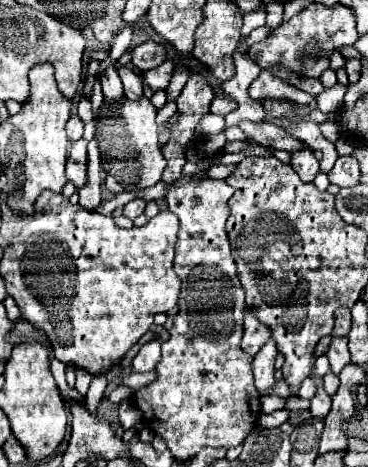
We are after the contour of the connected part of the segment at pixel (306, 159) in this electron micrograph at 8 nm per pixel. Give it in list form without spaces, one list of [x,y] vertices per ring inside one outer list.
[[[303,144],[301,150],[291,152],[291,168],[303,182],[311,182],[315,178],[315,174],[319,172],[319,162],[307,144]]]

